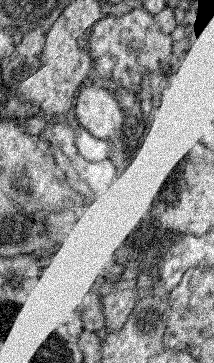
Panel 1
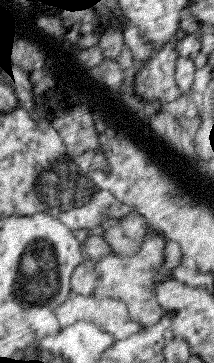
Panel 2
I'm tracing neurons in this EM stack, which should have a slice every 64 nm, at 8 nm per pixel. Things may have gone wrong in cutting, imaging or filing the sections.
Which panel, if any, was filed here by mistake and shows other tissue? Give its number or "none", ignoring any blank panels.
none

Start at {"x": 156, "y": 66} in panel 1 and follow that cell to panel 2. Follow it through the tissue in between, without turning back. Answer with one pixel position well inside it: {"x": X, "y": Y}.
{"x": 158, "y": 79}

